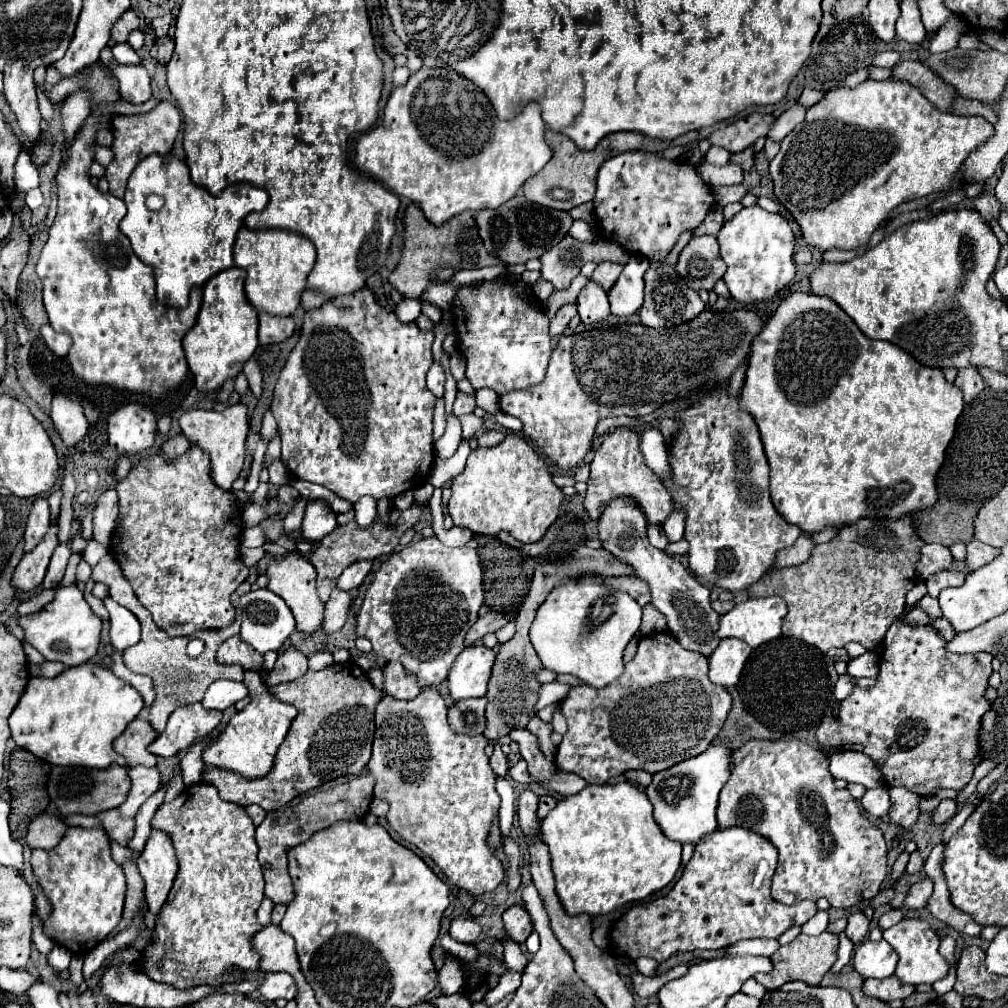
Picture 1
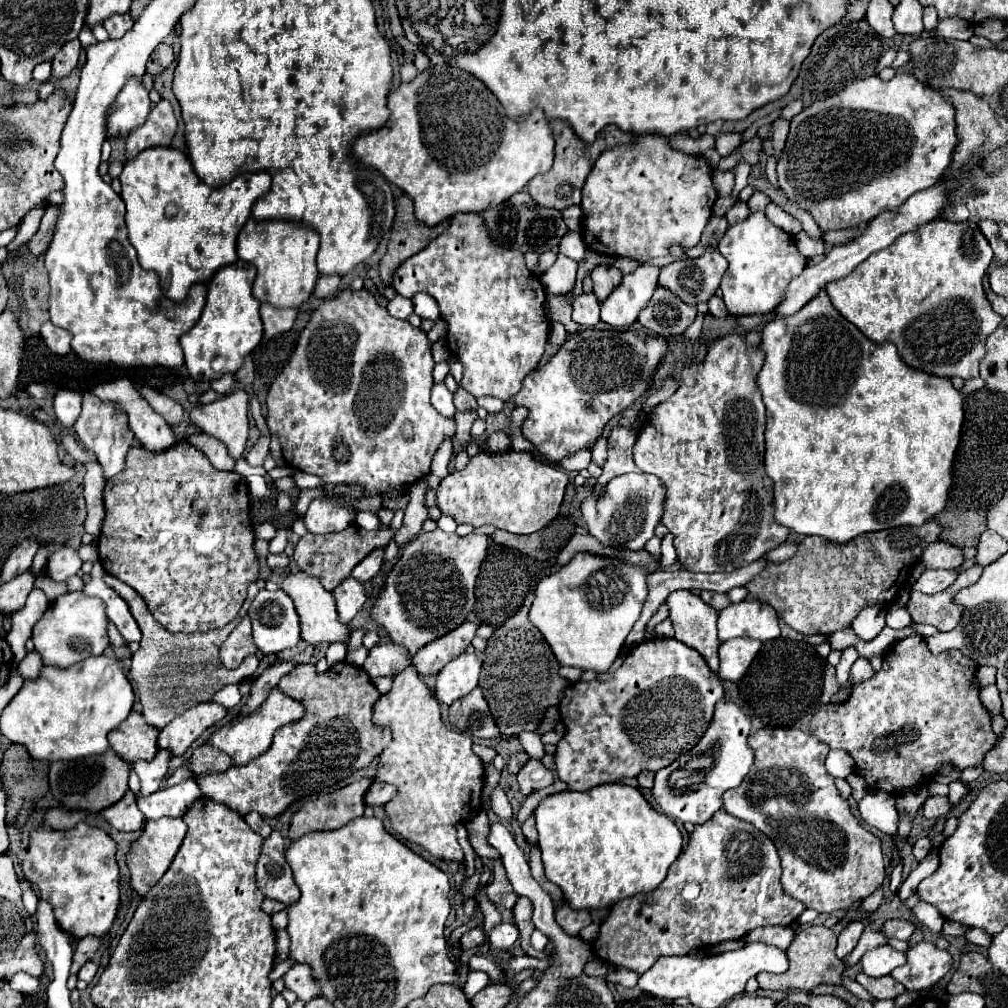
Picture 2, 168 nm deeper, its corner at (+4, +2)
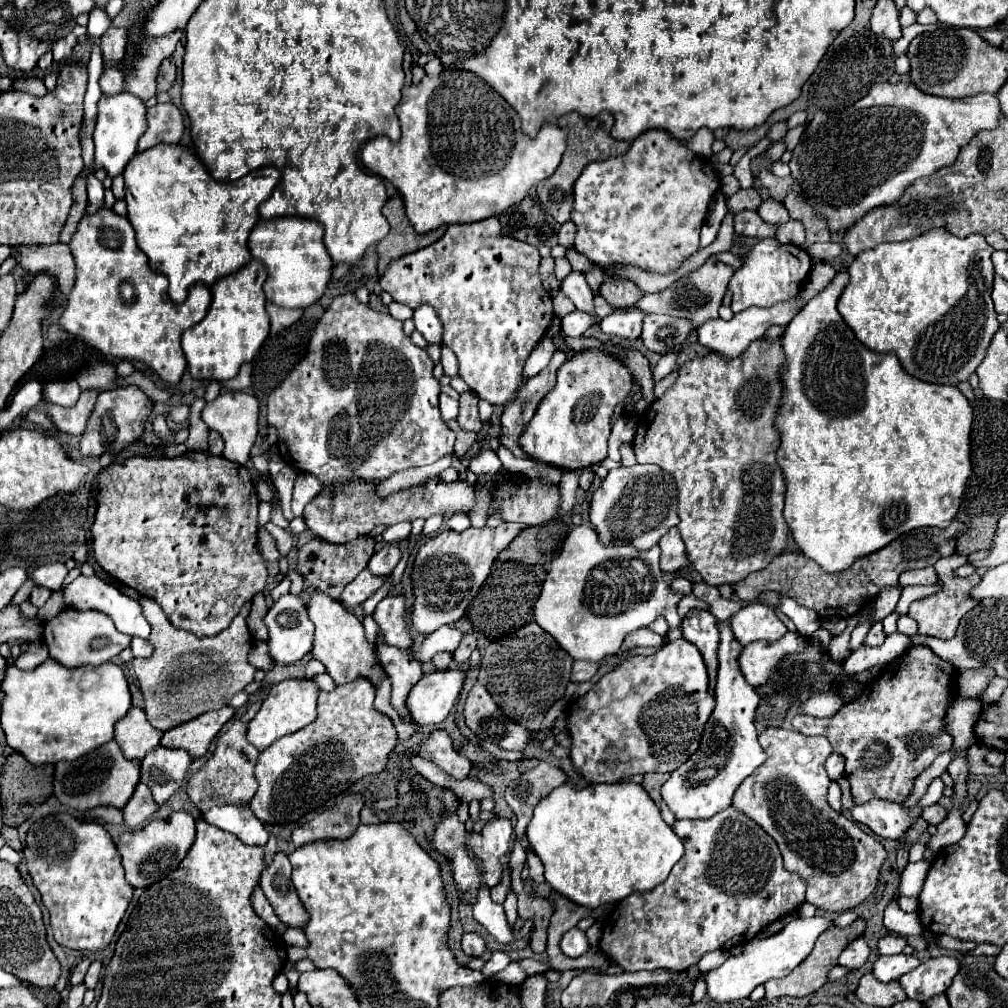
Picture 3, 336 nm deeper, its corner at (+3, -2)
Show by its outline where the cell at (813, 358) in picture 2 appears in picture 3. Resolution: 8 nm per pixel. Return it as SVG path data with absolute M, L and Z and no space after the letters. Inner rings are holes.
M847 271L837 273L833 277L833 281L821 293L817 293L805 305L805 309L801 309L797 313L797 317L783 329L781 347L785 353L785 363L779 369L779 383L781 383L783 395L779 399L779 411L775 417L775 429L781 437L781 445L777 449L777 465L783 471L785 487L787 487L787 491L785 491L785 521L789 525L799 549L827 573L847 569L857 557L875 553L881 547L889 545L899 535L909 533L913 529L947 527L953 521L953 517L961 505L961 495L963 495L965 483L971 475L971 459L969 459L969 433L971 433L971 423L973 423L971 403L965 399L965 395L955 385L935 385L935 383L919 381L919 379L911 377L901 367L901 363L895 355L869 351L855 337L855 333L845 325L843 317L837 311L837 299L839 299L843 287L847 285L847 281L849 281Z

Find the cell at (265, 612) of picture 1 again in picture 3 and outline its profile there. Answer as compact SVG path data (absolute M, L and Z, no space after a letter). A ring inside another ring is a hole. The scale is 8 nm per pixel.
M283 595L269 607L263 623L269 631L269 655L277 663L295 663L311 651L313 623L299 597Z

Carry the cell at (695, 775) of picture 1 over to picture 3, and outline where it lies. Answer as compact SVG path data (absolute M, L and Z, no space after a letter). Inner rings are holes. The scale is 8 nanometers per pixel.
M719 621L719 629L721 629L719 675L715 687L717 705L705 725L705 733L699 749L689 757L689 761L685 761L679 769L675 769L661 787L661 797L677 819L703 821L731 807L733 793L737 791L741 781L765 761L765 751L757 743L757 731L755 731L755 711L757 711L759 695L743 679L739 671L737 655L741 651L741 645L735 643L729 623Z

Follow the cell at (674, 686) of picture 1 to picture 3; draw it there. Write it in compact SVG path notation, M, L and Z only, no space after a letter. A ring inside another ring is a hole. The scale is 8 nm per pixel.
M677 639L677 641L669 641L665 643L659 651L655 651L653 655L635 655L635 657L629 657L625 659L621 665L617 665L615 669L611 669L609 673L605 673L593 687L591 691L587 691L583 697L571 701L565 709L567 713L567 733L571 735L571 763L575 767L575 771L587 781L587 783L619 783L627 777L633 777L633 775L645 775L645 773L653 773L653 771L659 771L659 773L671 773L675 771L677 767L681 767L689 757L691 753L697 751L699 743L701 743L701 737L703 737L703 727L709 719L709 715L713 713L713 707L715 707L715 695L709 691L709 679L707 679L707 669L705 669L705 663L703 663L703 657L699 653L699 649L685 641L685 639Z

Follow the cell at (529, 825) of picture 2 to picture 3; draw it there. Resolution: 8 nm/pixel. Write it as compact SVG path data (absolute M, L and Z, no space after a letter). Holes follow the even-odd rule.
M531 847L527 849L527 865L529 865L529 877L533 881L537 881L537 883L543 883L545 881L543 879L543 863L541 863L541 859L537 857L537 853Z

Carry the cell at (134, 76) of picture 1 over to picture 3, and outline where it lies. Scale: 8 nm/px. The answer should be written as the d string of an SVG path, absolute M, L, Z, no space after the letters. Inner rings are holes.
M127 91L115 97L101 97L95 127L95 169L105 167L109 177L123 173L125 165L137 153L137 141L145 133L145 129L147 129L147 107L139 97Z

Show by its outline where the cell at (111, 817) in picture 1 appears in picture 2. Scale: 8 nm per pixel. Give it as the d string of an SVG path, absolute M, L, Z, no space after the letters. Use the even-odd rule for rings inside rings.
M128 791L118 803L104 809L102 817L118 831L140 831L144 823L144 815L140 813L132 791Z

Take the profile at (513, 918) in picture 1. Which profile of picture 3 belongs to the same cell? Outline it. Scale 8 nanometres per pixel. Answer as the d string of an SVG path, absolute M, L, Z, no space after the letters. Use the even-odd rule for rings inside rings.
M513 869L511 871L511 887L517 893L519 899L519 917L525 921L533 921L533 931L531 931L531 949L535 953L545 953L545 943L547 943L547 925L549 917L553 915L553 905L539 895L527 895L523 891L523 881L521 881L521 871Z

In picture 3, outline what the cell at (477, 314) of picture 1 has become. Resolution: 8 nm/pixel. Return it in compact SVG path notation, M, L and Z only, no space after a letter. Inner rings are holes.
M497 217L467 225L449 225L445 235L417 253L395 259L385 275L379 279L383 291L411 309L429 303L443 321L443 345L451 347L459 361L459 375L479 399L491 405L507 405L523 385L523 367L529 353L547 333L553 321L551 295L539 281L539 251L527 243L501 235Z

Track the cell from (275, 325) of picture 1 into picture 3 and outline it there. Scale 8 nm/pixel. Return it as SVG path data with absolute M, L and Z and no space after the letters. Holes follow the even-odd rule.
M267 303L267 313L271 317L271 335L277 335L279 331L291 327L295 321L301 319L303 309L285 309L275 303Z

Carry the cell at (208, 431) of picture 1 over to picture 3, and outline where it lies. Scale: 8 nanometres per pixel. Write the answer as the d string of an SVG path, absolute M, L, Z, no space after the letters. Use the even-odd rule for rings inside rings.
M229 391L229 393L221 393L215 401L207 403L203 407L201 413L203 421L207 423L209 429L217 431L225 443L225 451L223 457L229 461L235 461L239 465L245 465L249 461L249 453L251 447L255 445L257 439L257 419L259 419L259 401L245 393L245 391Z

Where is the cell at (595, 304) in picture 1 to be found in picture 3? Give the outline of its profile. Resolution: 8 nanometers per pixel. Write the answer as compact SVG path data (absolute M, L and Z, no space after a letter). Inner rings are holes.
M573 311L561 319L561 329L567 337L581 337L595 323L597 321L595 321L595 317L591 317L591 313Z

